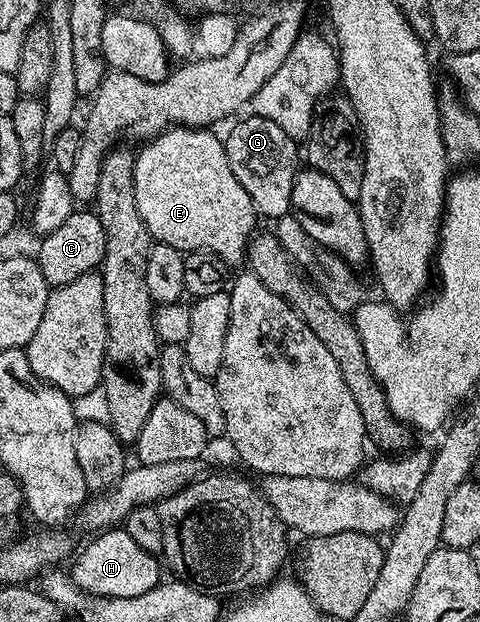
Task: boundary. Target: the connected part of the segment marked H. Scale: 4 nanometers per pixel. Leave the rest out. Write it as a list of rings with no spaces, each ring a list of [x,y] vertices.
[[[109,528],[93,538],[96,539],[77,556],[76,563],[70,569],[72,582],[78,584],[80,590],[103,598],[137,598],[162,581],[161,559],[144,548],[138,548],[123,528]]]

